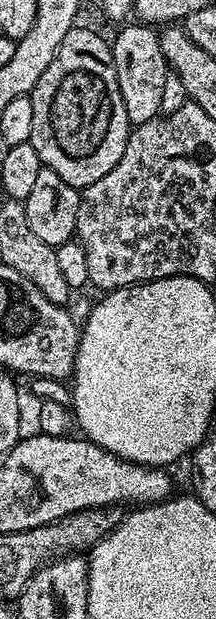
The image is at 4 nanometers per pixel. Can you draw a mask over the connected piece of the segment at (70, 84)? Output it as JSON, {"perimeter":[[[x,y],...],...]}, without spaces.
{"perimeter":[[[74,27],[63,35],[55,59],[39,75],[39,83],[31,94],[35,116],[28,140],[39,151],[44,168],[55,171],[63,183],[84,191],[123,159],[131,126],[127,107],[123,107],[123,95],[119,95],[110,42],[93,29],[81,28]]]}

